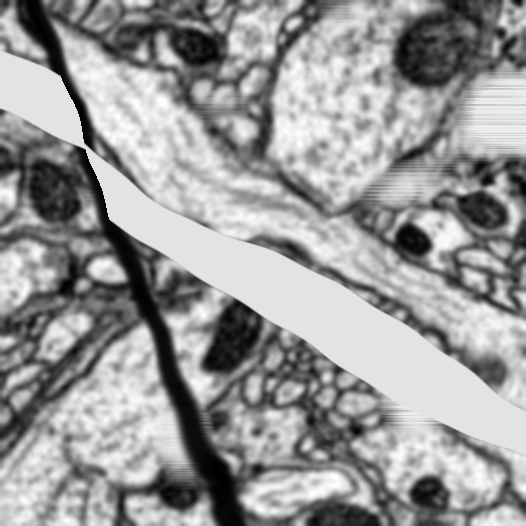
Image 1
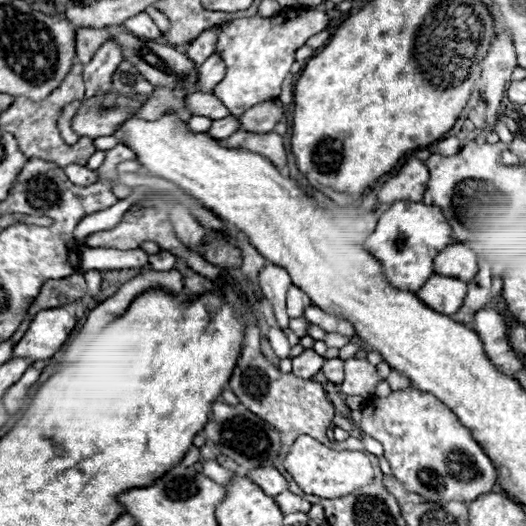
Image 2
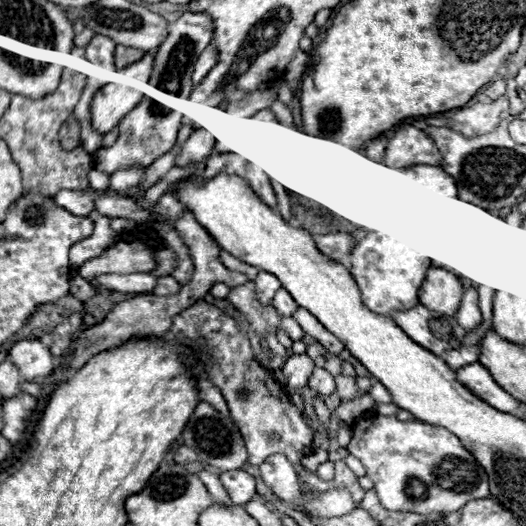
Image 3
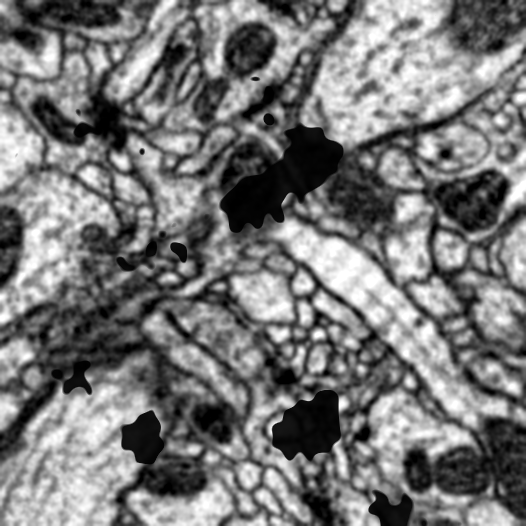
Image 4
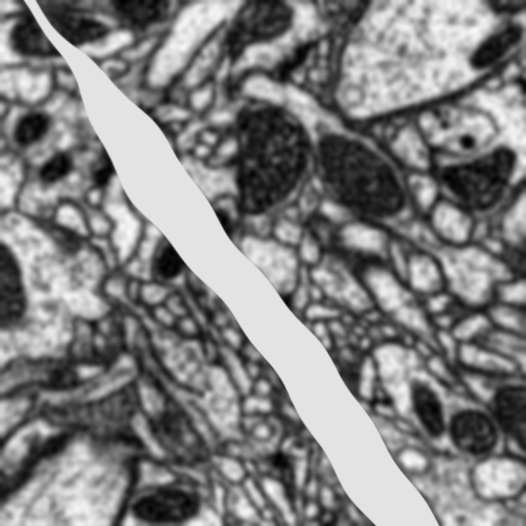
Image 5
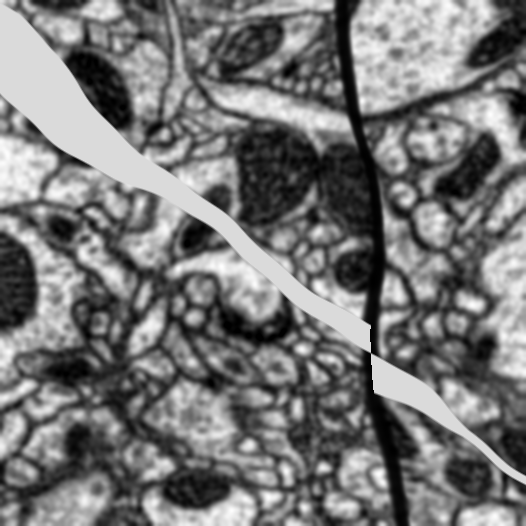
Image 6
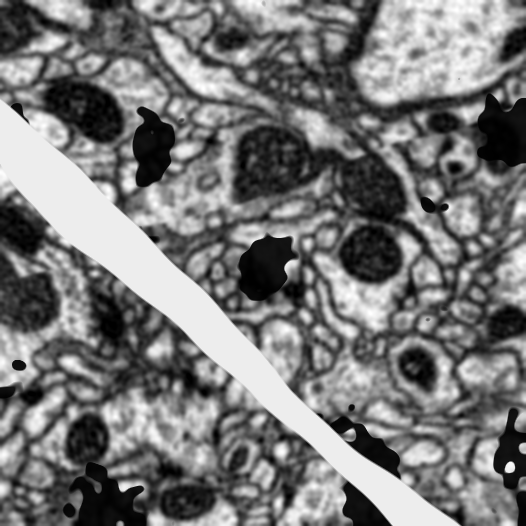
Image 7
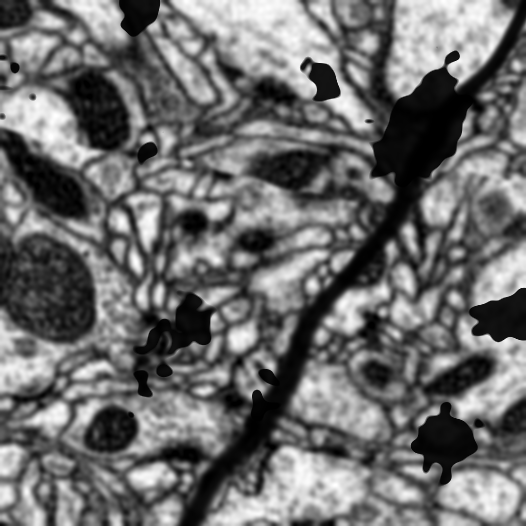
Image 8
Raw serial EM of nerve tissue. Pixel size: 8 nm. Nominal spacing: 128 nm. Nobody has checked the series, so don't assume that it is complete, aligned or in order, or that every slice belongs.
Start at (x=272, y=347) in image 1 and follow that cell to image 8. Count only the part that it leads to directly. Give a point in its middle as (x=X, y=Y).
(x=315, y=236)

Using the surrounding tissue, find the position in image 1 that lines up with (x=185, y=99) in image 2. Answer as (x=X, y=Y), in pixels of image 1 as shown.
(x=181, y=70)

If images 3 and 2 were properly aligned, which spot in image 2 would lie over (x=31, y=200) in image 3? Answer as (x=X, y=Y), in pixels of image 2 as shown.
(x=35, y=179)

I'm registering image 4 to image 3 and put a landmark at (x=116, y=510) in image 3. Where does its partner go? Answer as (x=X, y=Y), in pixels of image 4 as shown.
(x=107, y=500)

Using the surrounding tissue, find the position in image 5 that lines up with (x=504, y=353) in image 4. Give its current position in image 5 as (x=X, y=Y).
(x=501, y=329)

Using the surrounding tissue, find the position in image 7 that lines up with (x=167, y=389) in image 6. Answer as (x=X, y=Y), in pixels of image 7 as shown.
(x=165, y=389)

